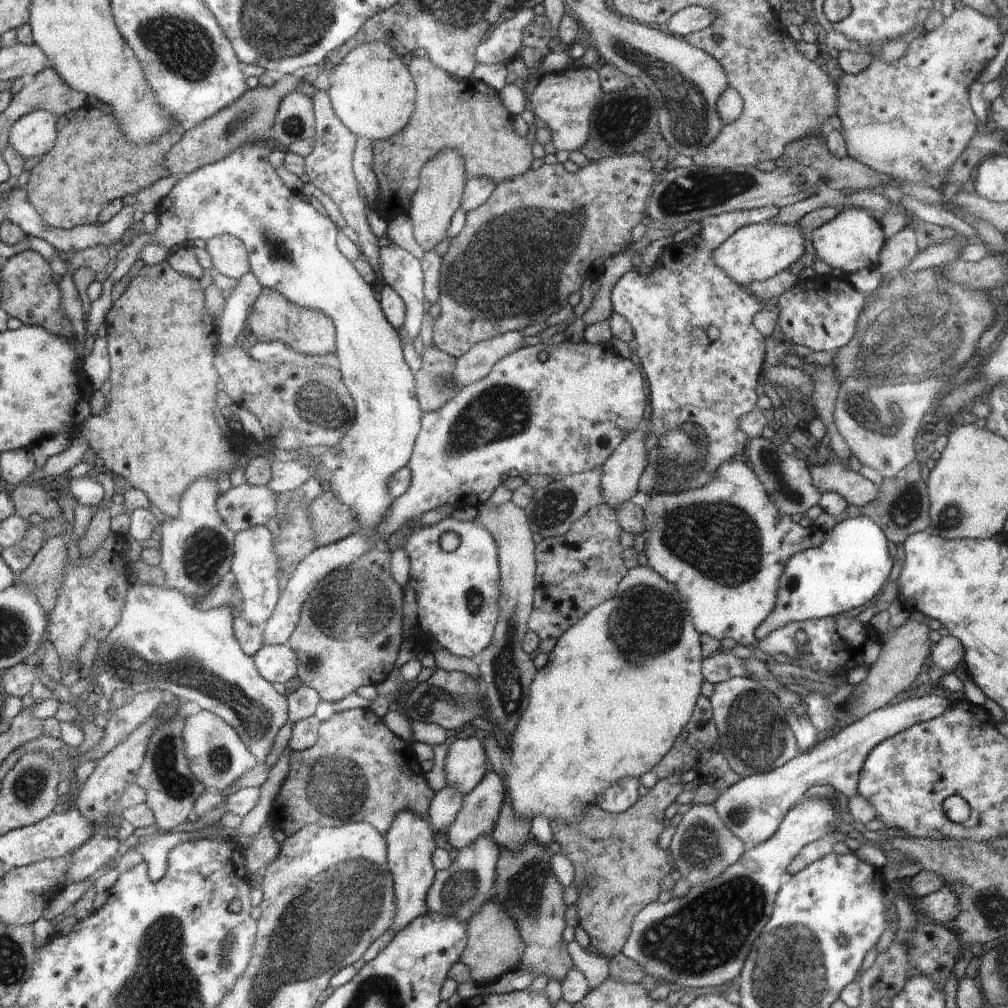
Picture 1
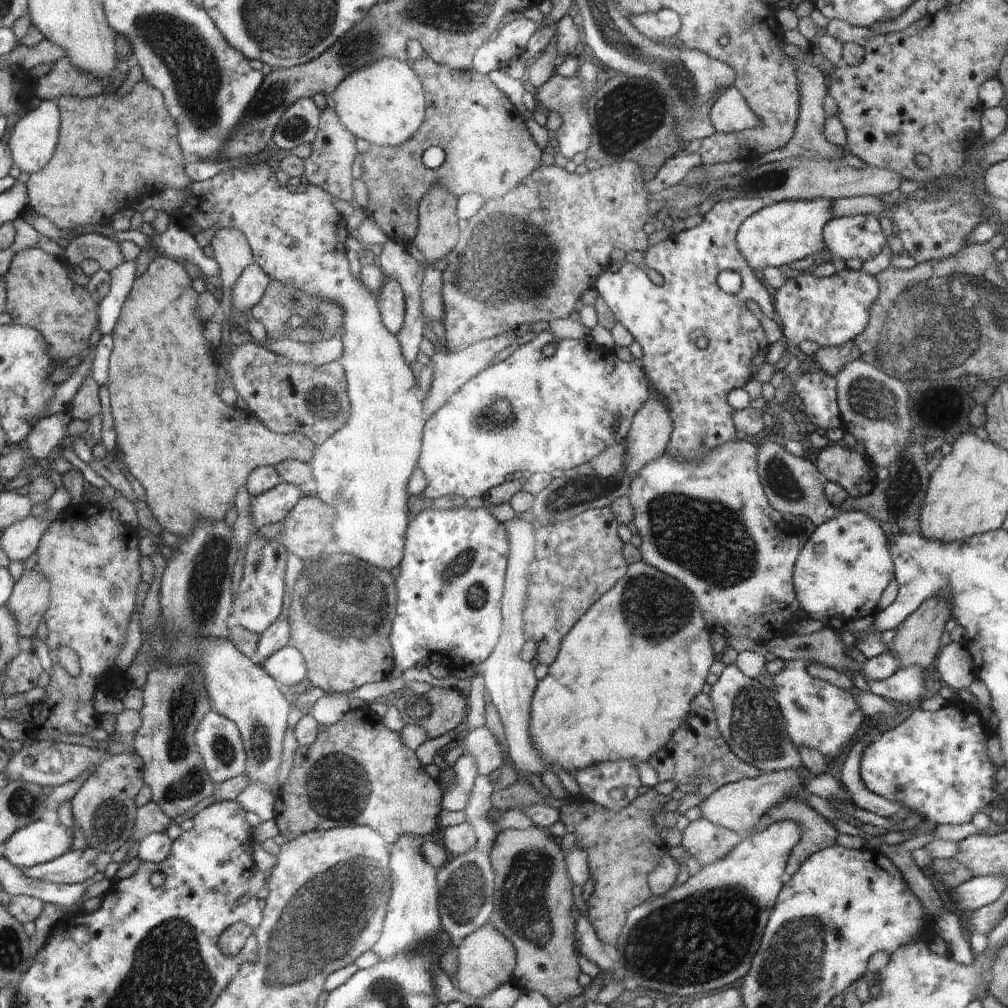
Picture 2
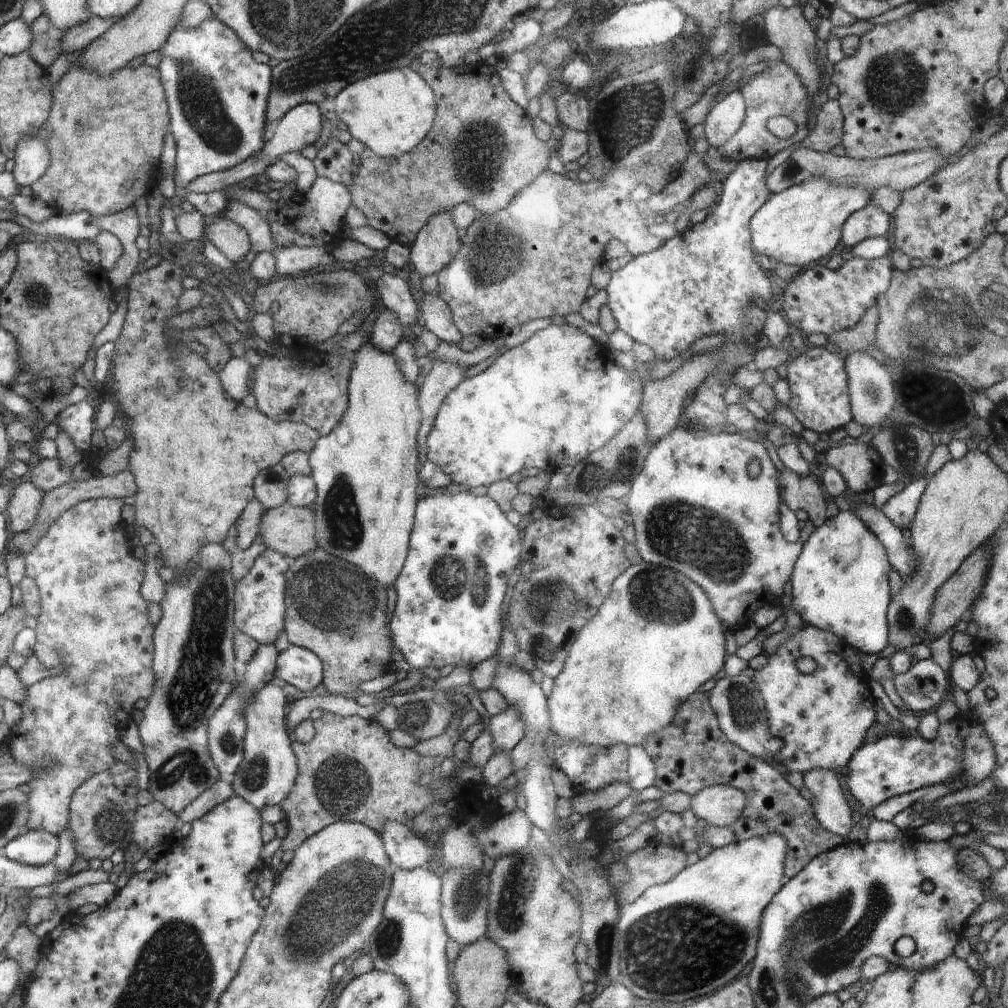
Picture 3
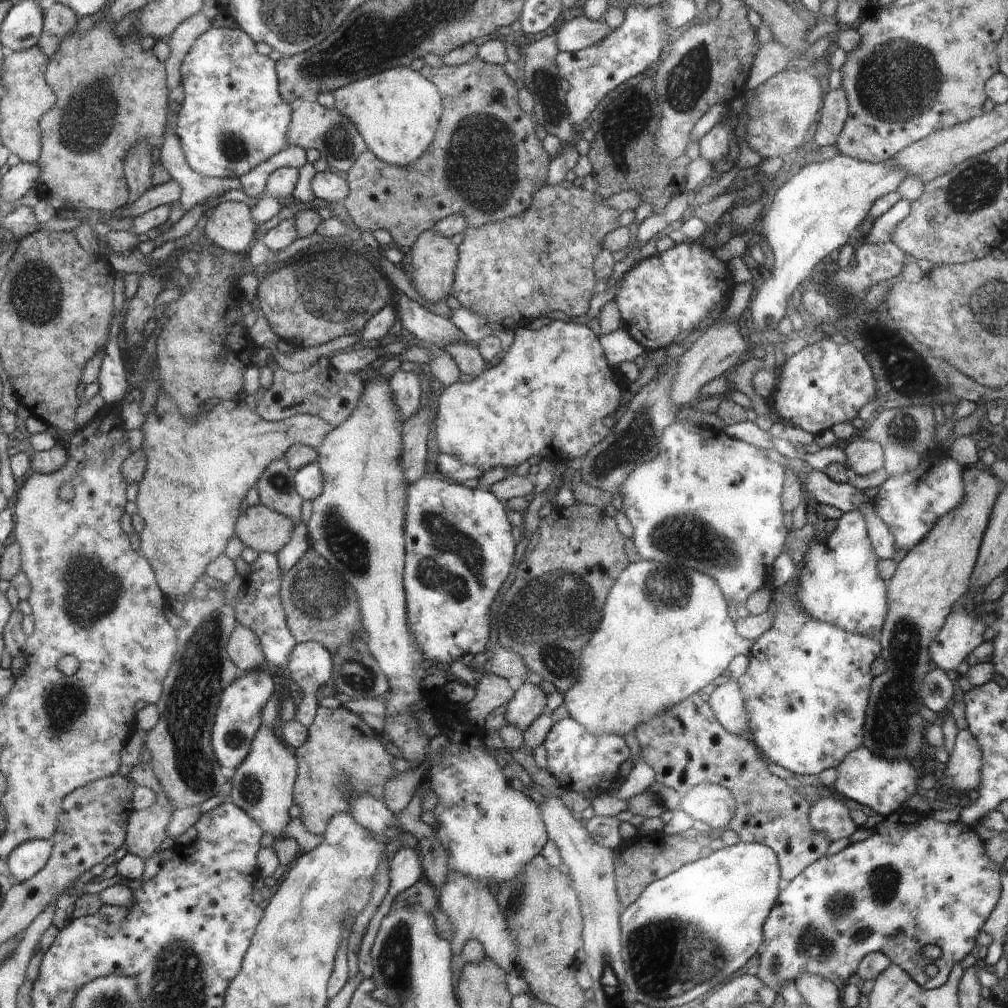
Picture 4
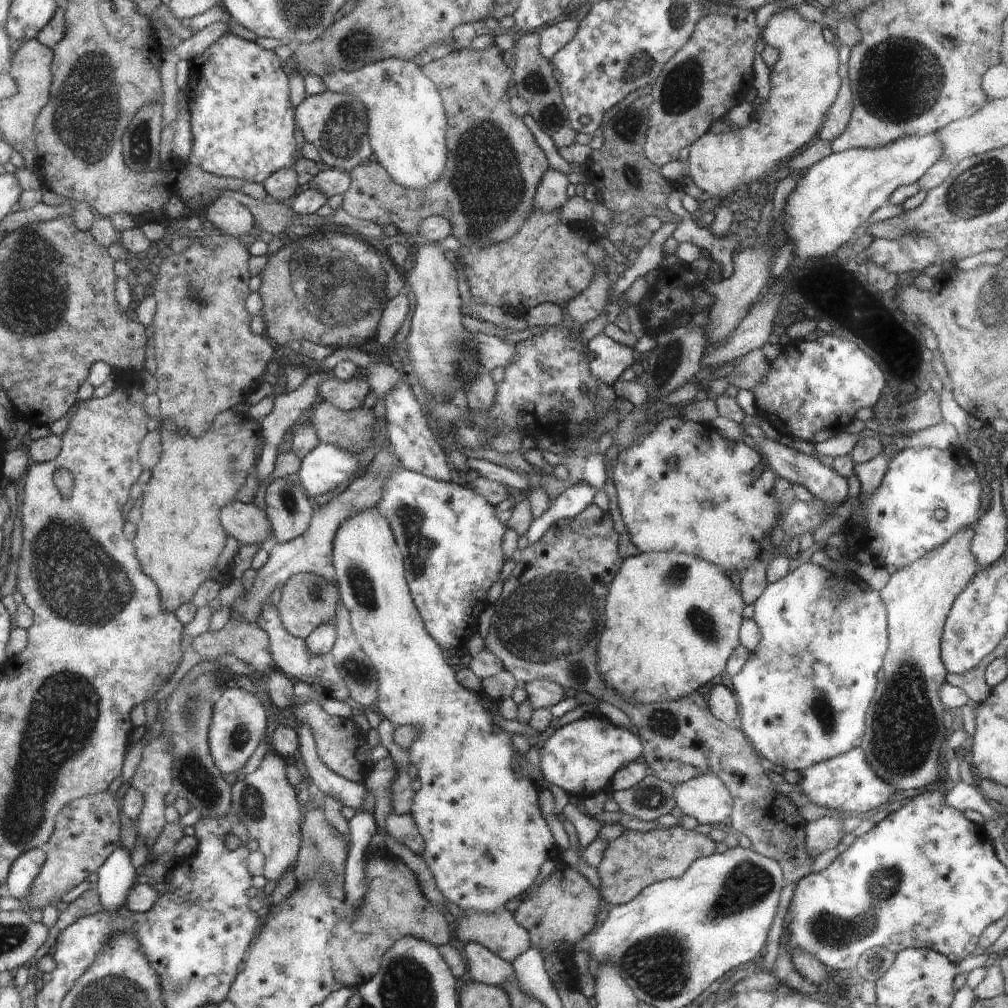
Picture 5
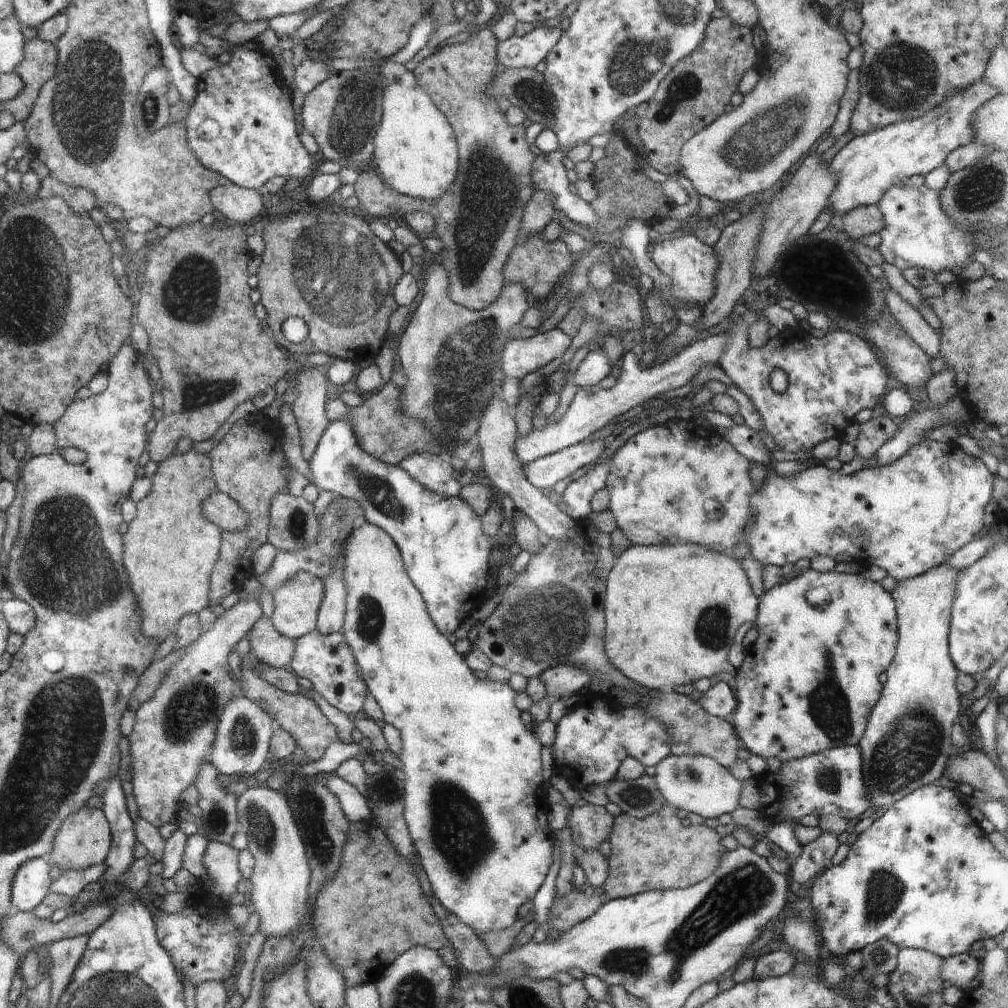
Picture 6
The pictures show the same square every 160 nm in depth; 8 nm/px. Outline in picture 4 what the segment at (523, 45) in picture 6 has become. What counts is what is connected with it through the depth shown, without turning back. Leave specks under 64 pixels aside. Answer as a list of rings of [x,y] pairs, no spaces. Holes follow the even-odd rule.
[[[582,14],[562,23],[560,32],[555,35],[557,47],[559,52],[578,52],[606,39],[613,30],[605,21],[593,21]]]

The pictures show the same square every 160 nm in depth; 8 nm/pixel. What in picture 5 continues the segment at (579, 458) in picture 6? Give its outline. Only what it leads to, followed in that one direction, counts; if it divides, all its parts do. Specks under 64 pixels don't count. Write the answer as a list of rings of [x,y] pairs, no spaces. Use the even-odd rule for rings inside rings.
[[[468,457],[466,466],[467,472],[475,472],[480,477],[510,486],[510,488],[519,488],[520,490],[530,490],[531,488],[521,473],[506,469],[486,459]]]

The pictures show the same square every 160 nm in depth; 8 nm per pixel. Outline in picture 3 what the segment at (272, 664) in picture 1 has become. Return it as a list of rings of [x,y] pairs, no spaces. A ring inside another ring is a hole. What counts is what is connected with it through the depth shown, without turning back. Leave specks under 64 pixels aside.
[[[289,645],[279,654],[275,675],[290,690],[306,692],[321,683],[323,666],[311,650]]]

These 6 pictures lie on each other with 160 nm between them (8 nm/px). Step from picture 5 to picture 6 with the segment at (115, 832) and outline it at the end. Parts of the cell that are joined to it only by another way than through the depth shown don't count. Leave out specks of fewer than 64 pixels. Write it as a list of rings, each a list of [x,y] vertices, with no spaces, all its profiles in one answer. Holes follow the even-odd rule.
[[[84,806],[72,814],[72,820],[68,820],[68,824],[64,824],[64,832],[56,836],[56,852],[51,852],[48,858],[52,859],[62,872],[70,869],[81,871],[106,862],[112,846],[111,825],[106,813],[98,808]]]

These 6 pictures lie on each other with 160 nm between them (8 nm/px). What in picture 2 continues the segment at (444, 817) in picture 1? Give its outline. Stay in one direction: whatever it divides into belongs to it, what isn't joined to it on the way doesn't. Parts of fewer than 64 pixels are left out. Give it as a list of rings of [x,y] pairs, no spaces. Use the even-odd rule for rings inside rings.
[[[460,755],[450,775],[451,779],[444,789],[444,810],[464,810],[469,805],[473,784],[478,775],[477,764],[471,756]]]

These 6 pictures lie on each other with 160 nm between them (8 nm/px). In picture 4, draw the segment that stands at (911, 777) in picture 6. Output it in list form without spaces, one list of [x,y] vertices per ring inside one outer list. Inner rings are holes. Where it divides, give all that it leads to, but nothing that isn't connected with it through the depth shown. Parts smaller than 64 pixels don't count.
[[[978,460],[973,465],[963,468],[964,496],[955,506],[955,510],[948,512],[935,524],[934,530],[897,564],[892,578],[886,580],[887,585],[887,618],[883,630],[878,638],[883,646],[883,658],[886,661],[886,671],[875,678],[871,684],[870,702],[867,708],[866,732],[863,746],[871,749],[876,756],[894,760],[904,757],[910,762],[916,759],[926,741],[922,734],[924,728],[930,725],[918,713],[923,707],[923,702],[917,698],[918,686],[930,671],[932,660],[928,652],[932,642],[943,630],[947,616],[952,612],[952,605],[963,594],[967,594],[967,584],[977,561],[978,551],[993,511],[994,503],[999,497],[1002,484],[994,473]]]

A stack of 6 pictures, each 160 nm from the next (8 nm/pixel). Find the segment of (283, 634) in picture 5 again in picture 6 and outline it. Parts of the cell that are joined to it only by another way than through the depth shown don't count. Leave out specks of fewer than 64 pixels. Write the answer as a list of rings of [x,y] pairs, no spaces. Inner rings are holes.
[[[314,630],[295,640],[296,648],[294,660],[290,669],[296,676],[306,678],[312,682],[314,689],[328,704],[340,712],[353,716],[363,708],[367,686],[356,668],[354,652],[348,646],[344,635],[330,633],[323,635]]]

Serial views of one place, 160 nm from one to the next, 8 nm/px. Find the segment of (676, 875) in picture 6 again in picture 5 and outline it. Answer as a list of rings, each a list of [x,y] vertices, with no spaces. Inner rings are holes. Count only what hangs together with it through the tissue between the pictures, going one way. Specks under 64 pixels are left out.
[[[680,826],[637,832],[626,829],[622,836],[608,842],[602,863],[597,866],[601,878],[600,892],[608,906],[623,905],[640,894],[644,887],[663,880],[684,876],[696,859],[720,852],[720,844],[708,835]]]

